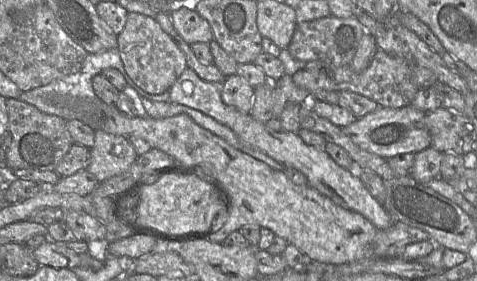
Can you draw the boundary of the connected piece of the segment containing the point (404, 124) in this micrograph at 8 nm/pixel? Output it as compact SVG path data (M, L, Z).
M411 105L402 108L379 106L374 112L341 127L354 144L385 159L404 153L417 153L431 146L431 136L425 124L427 113Z

